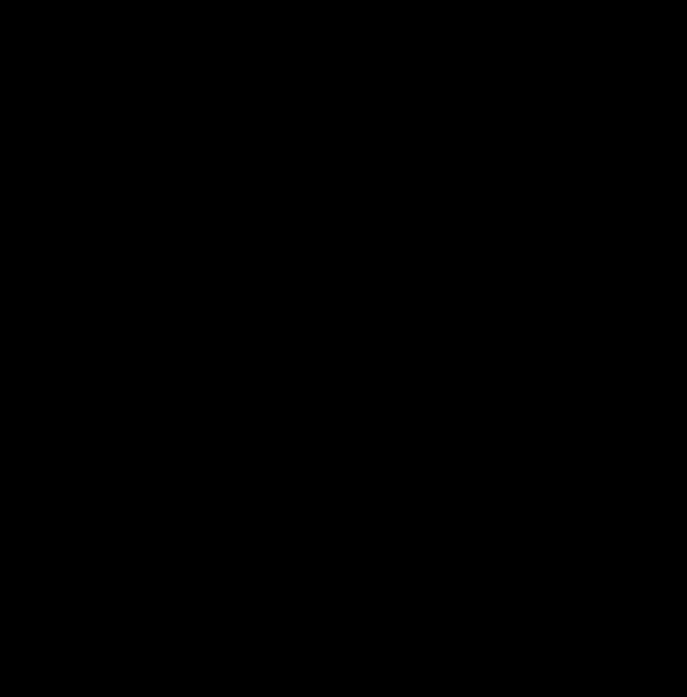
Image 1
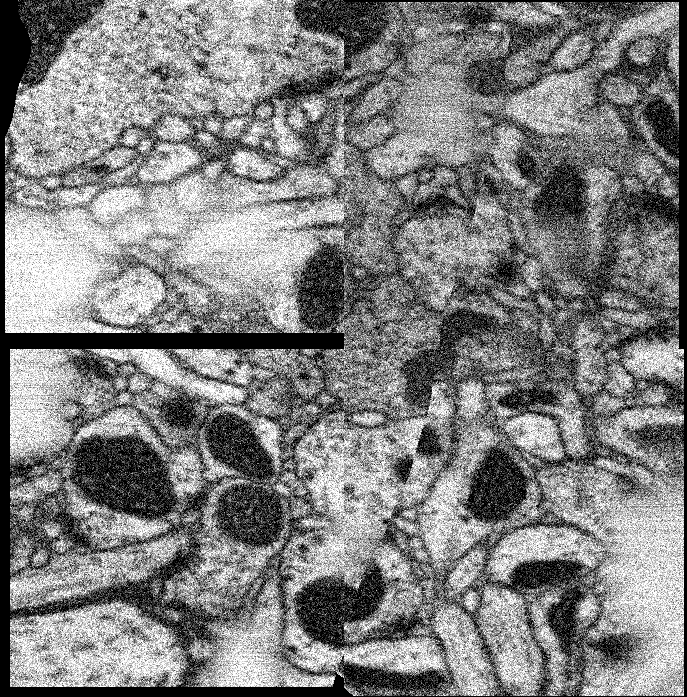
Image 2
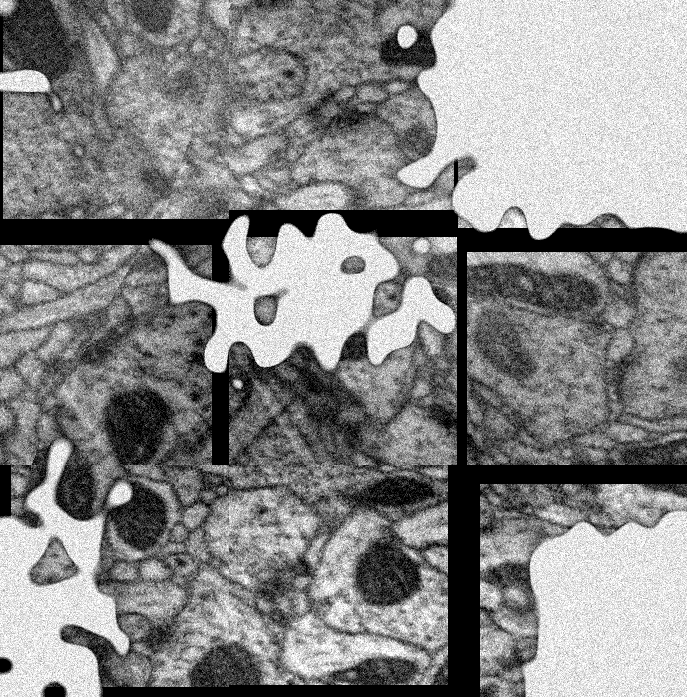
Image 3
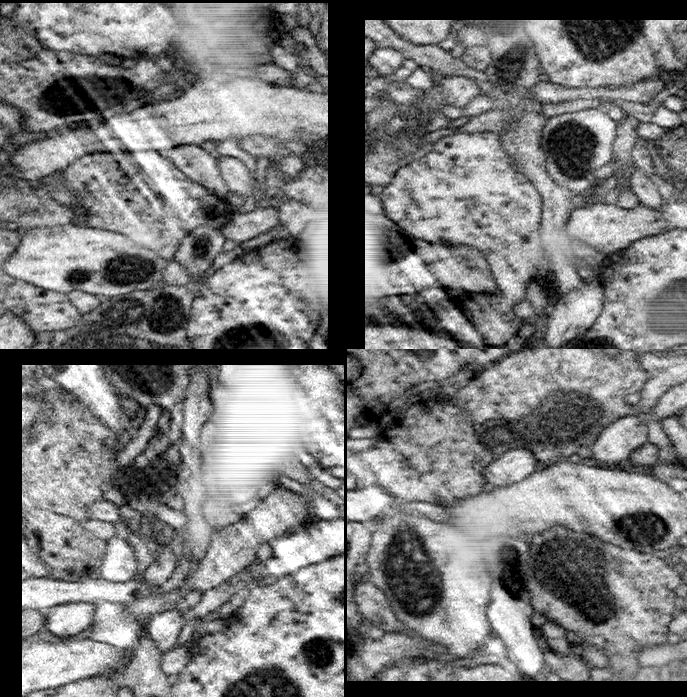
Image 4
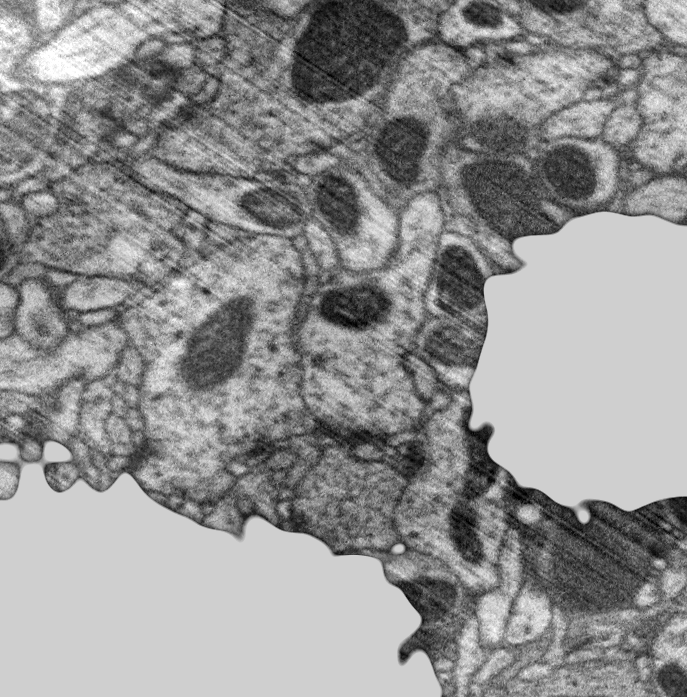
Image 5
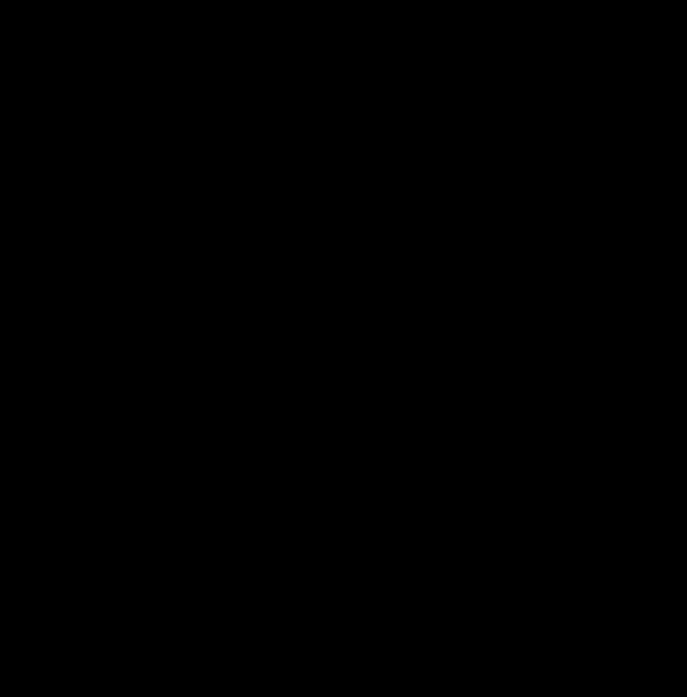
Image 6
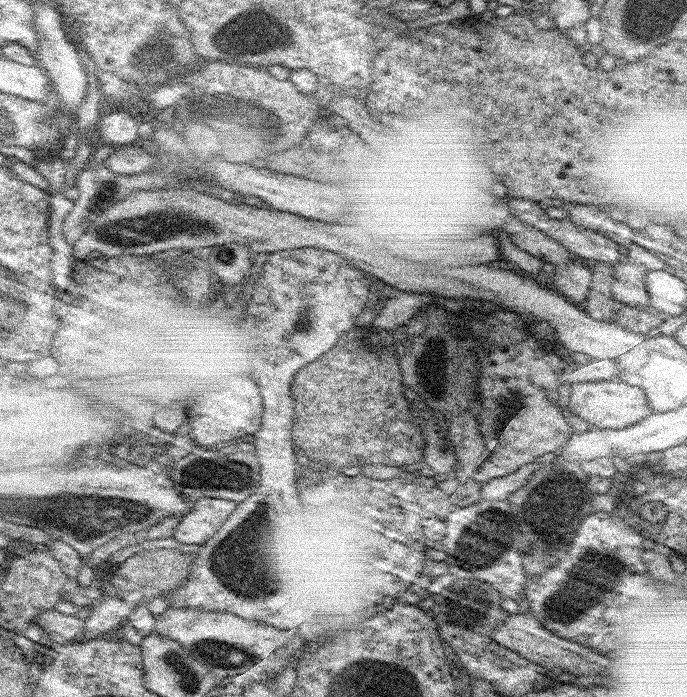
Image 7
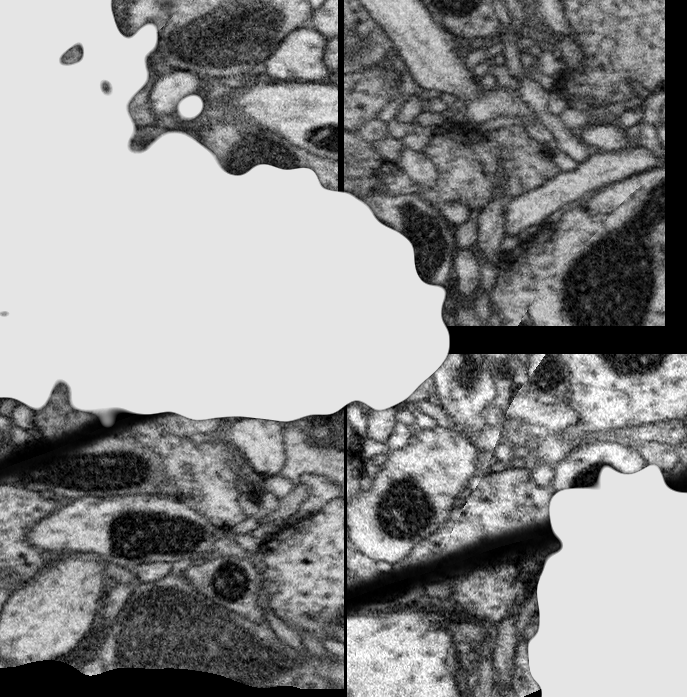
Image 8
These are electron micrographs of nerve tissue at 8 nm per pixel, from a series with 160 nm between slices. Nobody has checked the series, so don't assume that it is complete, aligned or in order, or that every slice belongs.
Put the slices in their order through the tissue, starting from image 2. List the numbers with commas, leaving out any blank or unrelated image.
2, 7, 3, 4, 8, 5

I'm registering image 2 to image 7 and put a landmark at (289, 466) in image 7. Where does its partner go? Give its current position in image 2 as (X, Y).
(461, 381)

